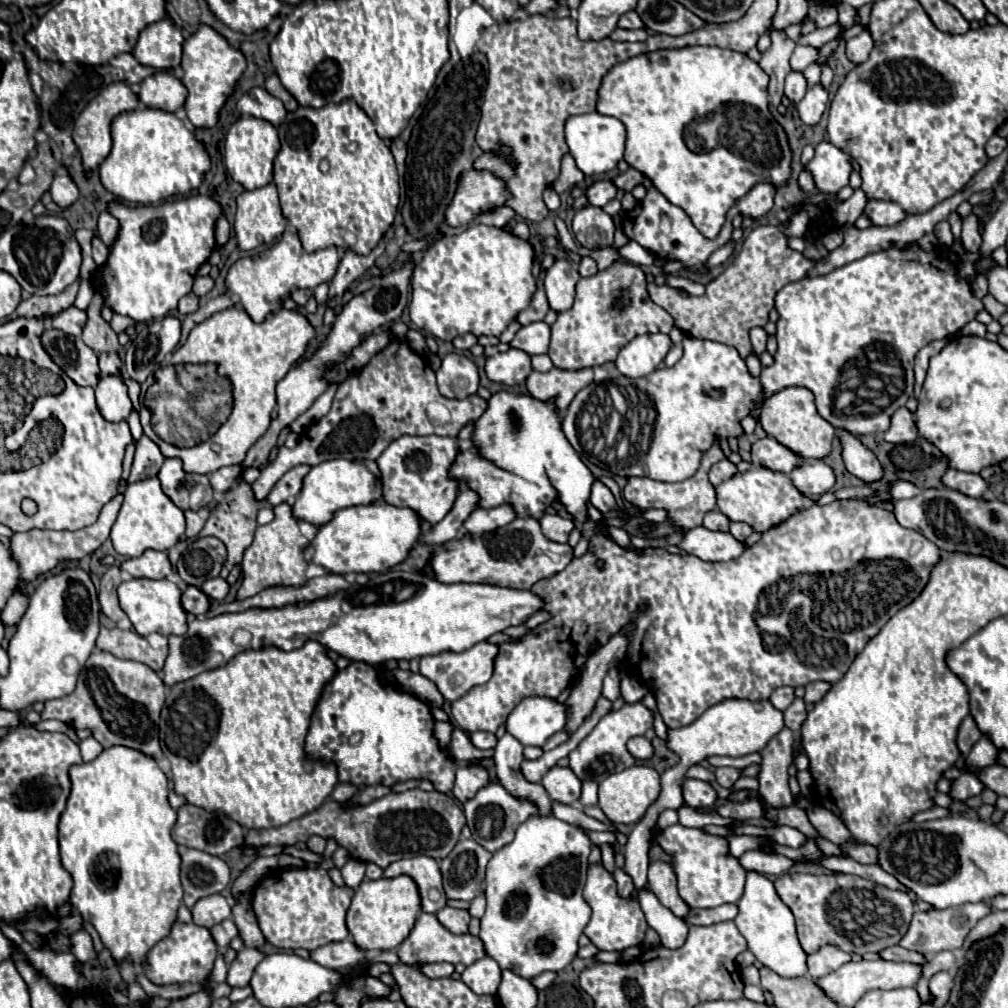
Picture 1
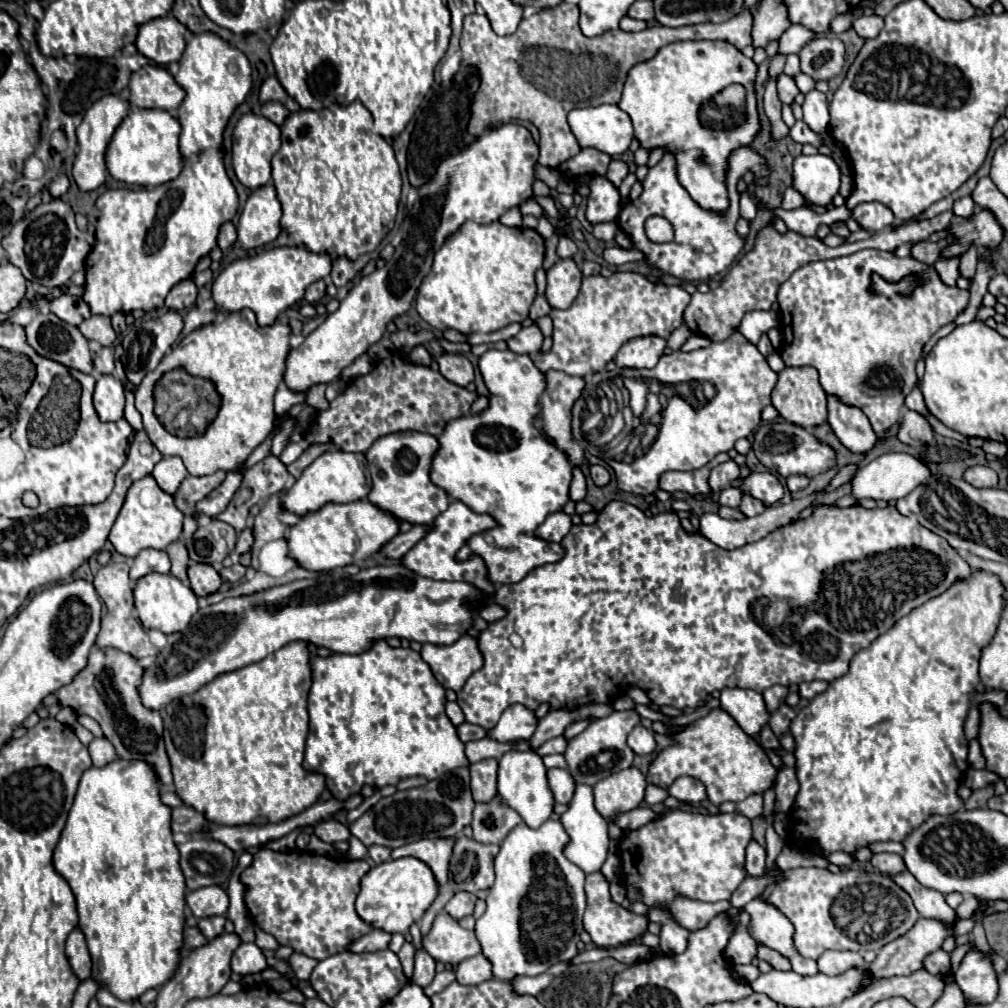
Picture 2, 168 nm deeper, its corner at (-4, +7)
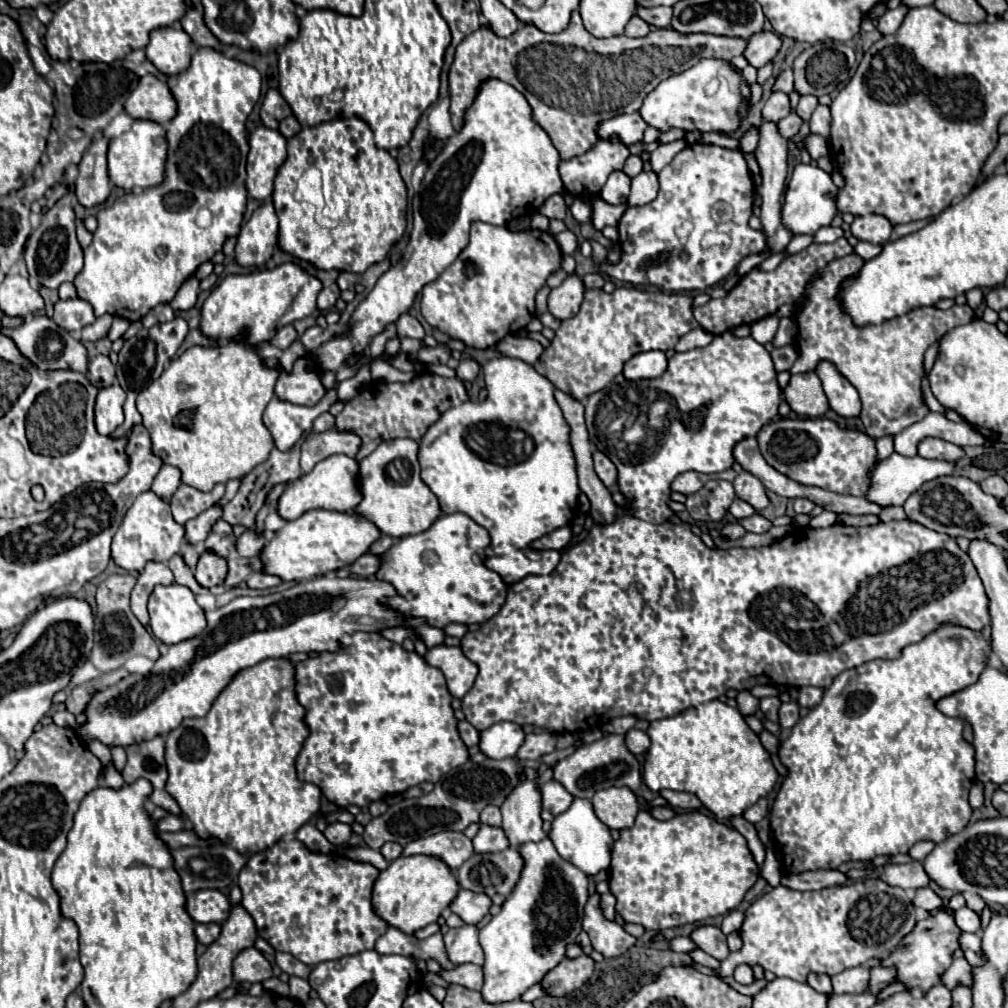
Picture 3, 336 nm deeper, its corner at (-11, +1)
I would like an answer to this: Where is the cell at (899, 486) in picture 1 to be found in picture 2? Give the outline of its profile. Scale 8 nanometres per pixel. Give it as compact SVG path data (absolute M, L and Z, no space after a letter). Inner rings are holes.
M886 453L856 473L852 481L852 493L858 499L864 499L864 497L870 497L874 501L900 499L900 497L906 497L918 485L922 485L928 477L930 477L930 471L920 459L906 455L906 453Z

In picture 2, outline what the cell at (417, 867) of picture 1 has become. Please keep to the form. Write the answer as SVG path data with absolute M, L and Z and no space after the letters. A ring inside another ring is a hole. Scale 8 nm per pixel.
M428 839L428 841L416 841L412 845L402 845L400 849L392 851L392 859L402 859L402 857L416 857L420 861L424 861L434 877L438 887L446 885L446 875L448 875L448 861L452 855L452 841L444 841L444 839Z

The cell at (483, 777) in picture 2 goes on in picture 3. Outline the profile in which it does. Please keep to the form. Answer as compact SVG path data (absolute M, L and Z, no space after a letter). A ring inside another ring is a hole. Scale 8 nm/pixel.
M485 807L483 815L481 815L481 823L491 825L491 827L501 827L501 811L499 811L499 807Z

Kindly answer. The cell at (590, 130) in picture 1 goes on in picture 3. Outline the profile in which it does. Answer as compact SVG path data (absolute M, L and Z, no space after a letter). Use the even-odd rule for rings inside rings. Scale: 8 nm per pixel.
M639 113L617 115L615 119L603 121L599 125L599 137L619 135L625 145L631 145L631 143L637 143L637 141L643 139L645 129L647 129L647 123L643 121L643 117Z

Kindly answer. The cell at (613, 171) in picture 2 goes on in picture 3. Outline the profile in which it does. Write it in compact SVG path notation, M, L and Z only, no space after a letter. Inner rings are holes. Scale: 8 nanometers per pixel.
M629 155L629 159L627 159L623 171L625 171L629 177L639 175L639 173L643 171L643 161L641 161L641 157L639 157L639 155Z

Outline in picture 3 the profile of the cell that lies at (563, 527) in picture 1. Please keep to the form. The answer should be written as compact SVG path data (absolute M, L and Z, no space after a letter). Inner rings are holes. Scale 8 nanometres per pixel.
M559 527L559 531L553 531L551 535L543 535L535 543L531 543L531 549L563 549L571 541L571 529L569 527Z

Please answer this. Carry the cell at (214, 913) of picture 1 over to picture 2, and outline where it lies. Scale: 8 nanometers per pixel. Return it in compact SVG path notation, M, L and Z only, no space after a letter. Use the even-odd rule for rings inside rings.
M212 885L208 889L196 889L196 893L186 893L186 905L190 907L196 919L226 915L228 903L228 893L218 885Z

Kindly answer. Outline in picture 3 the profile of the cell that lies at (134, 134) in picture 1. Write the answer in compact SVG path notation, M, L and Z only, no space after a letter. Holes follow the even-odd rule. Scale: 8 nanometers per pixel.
M135 121L121 137L109 141L109 179L121 189L145 189L163 181L163 163L167 157L167 139L161 125L155 121Z

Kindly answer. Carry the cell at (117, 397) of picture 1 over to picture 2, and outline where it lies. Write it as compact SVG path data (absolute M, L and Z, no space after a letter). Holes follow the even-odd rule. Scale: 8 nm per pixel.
M102 375L96 381L94 407L102 421L118 421L124 417L124 385L114 375Z

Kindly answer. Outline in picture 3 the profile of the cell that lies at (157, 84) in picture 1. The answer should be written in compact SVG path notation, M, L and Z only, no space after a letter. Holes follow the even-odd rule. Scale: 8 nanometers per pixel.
M145 75L127 97L125 111L133 119L149 119L165 125L175 117L175 99L171 99L171 91L163 81L153 75Z

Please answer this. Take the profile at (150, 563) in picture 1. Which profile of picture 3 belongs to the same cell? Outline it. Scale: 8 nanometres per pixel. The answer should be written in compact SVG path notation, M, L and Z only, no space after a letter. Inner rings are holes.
M147 563L147 567L139 573L137 583L131 593L131 609L135 617L147 627L149 625L149 613L147 613L147 599L155 585L171 585L173 573L165 563Z

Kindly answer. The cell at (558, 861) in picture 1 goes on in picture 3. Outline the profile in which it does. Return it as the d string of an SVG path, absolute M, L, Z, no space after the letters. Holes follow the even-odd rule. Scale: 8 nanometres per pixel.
M549 837L539 843L525 843L519 851L525 859L519 883L503 903L501 913L479 931L479 943L485 951L481 997L491 1005L519 999L565 957L565 945L575 943L581 931L583 907L589 897L587 875L561 859Z

